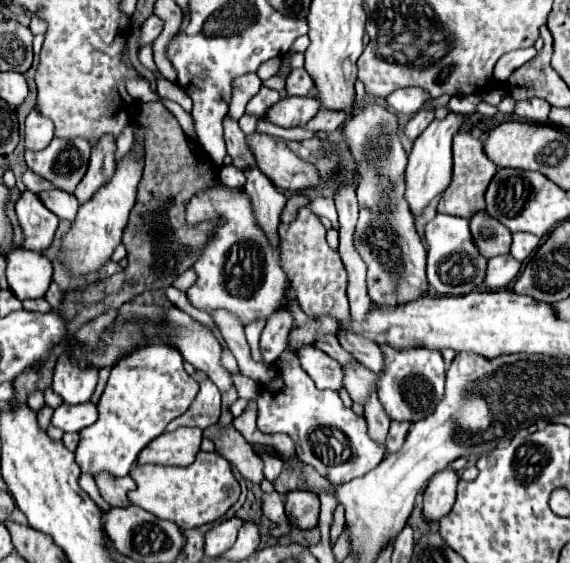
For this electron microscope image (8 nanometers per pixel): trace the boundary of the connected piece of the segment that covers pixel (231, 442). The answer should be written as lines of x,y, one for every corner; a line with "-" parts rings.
213,425
213,427
205,429
203,435
209,437
215,443
215,449
223,457
227,457
227,461
231,465
235,465
245,479
253,481
255,485
261,485
261,481
265,479
265,475
263,475
263,461
253,451
253,447
243,439
241,433
237,433
233,427
229,427
225,433
221,433
217,429
217,425

